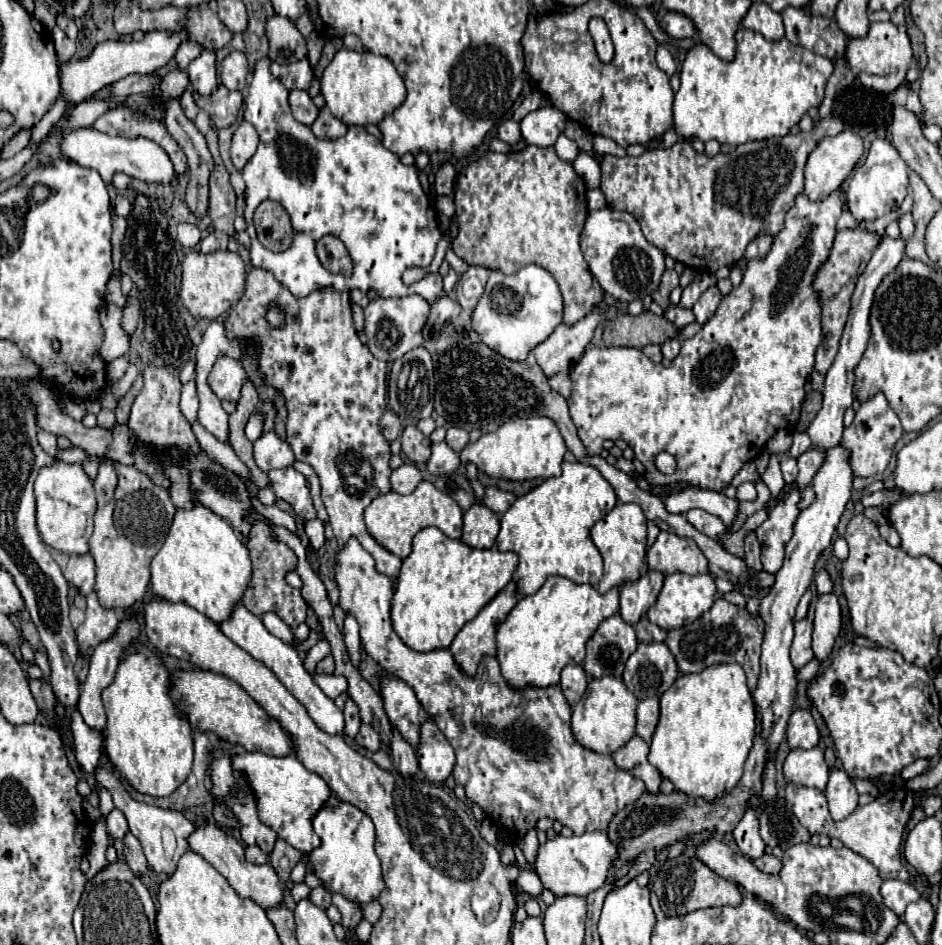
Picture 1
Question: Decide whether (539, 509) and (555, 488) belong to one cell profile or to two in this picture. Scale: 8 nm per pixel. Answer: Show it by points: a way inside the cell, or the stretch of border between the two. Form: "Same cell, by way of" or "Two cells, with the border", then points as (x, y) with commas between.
Same cell, by way of (542, 497)

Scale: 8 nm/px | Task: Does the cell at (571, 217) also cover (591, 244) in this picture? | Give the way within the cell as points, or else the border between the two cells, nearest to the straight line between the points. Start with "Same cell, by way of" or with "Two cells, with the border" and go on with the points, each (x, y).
Two cells, with the border (589, 211), (584, 229), (580, 234), (580, 246), (590, 272), (594, 275), (594, 278), (597, 280), (596, 284), (599, 285), (603, 293)

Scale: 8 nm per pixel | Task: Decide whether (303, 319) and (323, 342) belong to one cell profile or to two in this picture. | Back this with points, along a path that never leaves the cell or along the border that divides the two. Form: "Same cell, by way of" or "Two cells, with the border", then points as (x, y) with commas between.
Same cell, by way of (315, 334)

